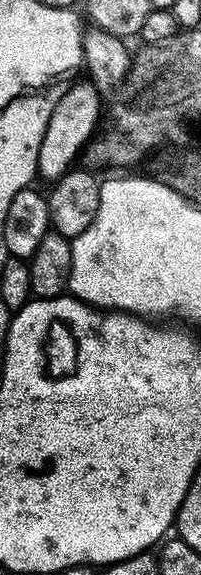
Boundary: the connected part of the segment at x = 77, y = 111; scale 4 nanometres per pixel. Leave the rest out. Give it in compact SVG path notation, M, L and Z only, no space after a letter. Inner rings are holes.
M85 80L63 92L62 98L54 104L52 119L48 119L48 131L40 145L38 156L38 177L47 177L47 182L54 183L59 177L70 172L99 128L100 118L104 113L103 94L93 80Z

